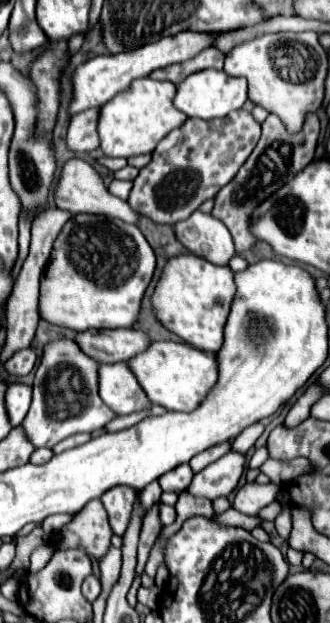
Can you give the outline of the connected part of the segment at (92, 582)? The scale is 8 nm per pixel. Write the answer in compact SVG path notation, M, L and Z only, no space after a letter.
M88 575L88 577L84 579L82 593L84 593L84 597L86 597L90 603L94 603L94 599L100 595L100 579L98 579L96 575Z

